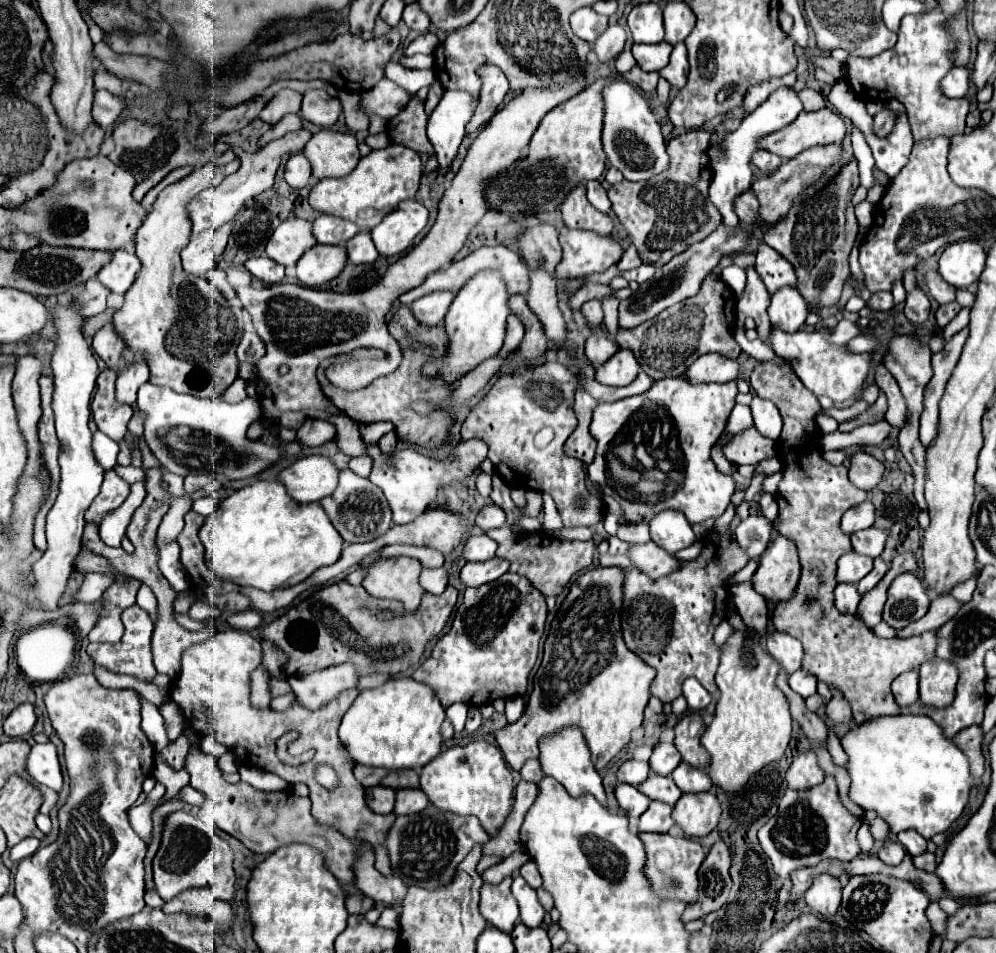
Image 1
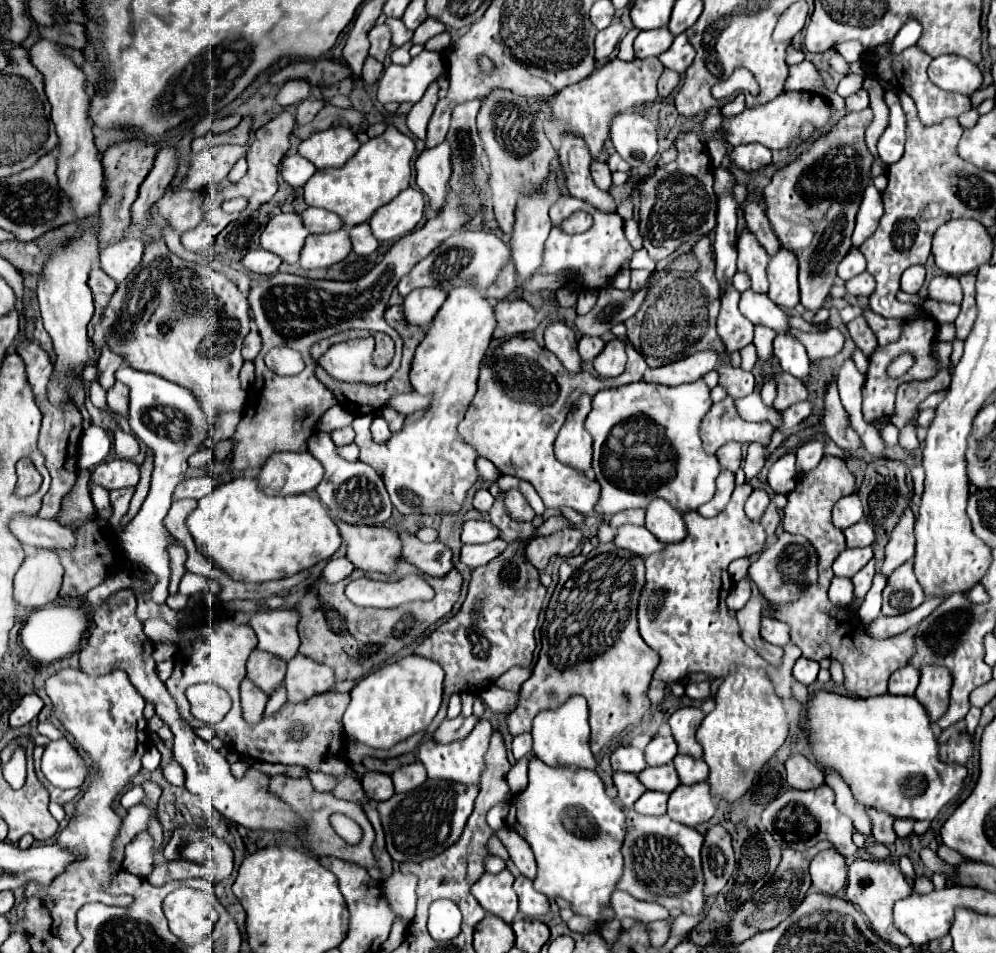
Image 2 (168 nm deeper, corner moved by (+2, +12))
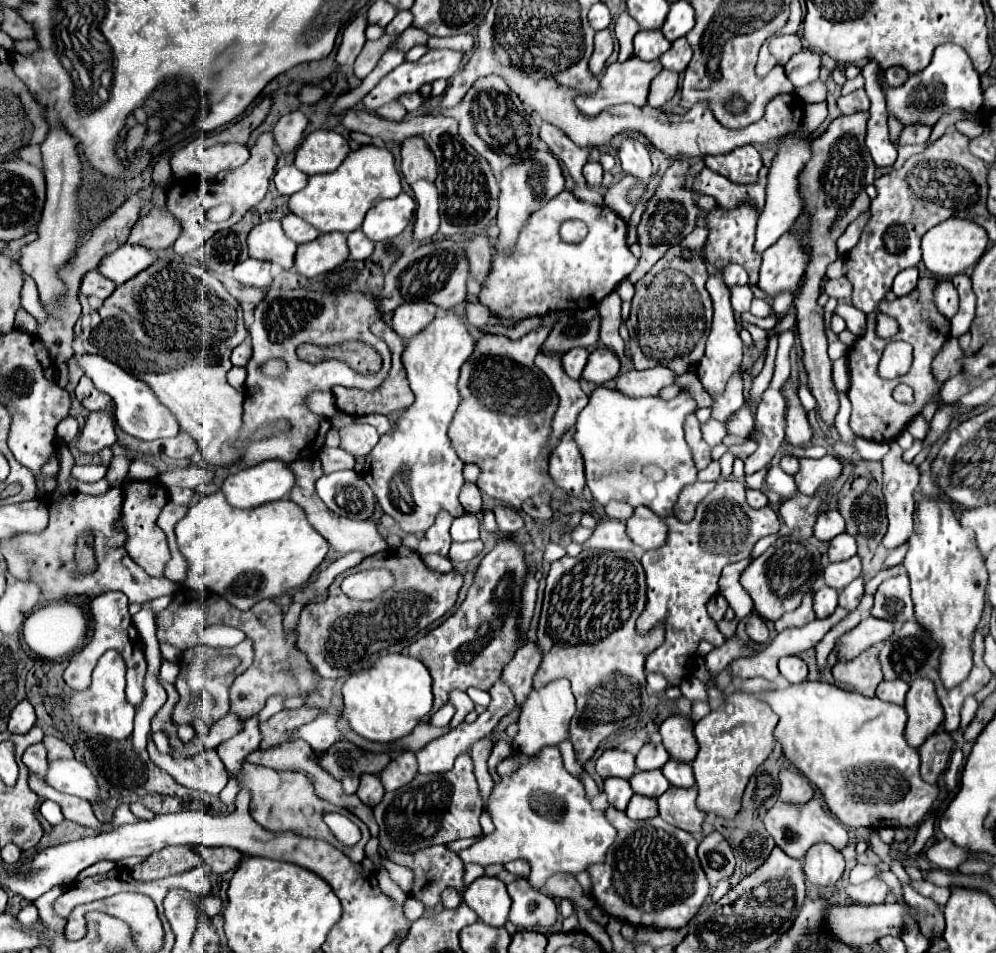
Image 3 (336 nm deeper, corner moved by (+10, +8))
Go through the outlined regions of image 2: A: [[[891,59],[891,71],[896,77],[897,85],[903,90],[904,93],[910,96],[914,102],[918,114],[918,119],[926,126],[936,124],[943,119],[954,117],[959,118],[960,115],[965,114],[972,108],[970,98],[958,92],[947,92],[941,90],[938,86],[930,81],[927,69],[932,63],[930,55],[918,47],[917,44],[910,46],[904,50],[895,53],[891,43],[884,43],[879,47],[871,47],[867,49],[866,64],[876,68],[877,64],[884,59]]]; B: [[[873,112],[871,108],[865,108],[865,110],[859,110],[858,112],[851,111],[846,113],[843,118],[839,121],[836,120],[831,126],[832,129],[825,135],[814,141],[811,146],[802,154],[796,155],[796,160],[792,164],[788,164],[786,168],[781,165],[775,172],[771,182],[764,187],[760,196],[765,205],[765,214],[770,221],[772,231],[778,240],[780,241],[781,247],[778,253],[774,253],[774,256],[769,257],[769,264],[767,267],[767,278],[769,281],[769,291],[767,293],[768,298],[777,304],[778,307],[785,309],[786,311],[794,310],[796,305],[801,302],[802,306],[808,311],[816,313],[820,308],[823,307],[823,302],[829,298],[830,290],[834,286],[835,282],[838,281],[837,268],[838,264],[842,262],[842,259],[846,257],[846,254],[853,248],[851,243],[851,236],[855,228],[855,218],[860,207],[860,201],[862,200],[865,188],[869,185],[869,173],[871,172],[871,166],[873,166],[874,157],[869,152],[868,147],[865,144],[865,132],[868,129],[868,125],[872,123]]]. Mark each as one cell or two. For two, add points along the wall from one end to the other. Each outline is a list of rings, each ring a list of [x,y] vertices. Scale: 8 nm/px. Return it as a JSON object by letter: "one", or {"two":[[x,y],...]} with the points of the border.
{"A":"one","B":{"two":[[781,247],[789,249],[797,260],[798,291],[801,301]]}}

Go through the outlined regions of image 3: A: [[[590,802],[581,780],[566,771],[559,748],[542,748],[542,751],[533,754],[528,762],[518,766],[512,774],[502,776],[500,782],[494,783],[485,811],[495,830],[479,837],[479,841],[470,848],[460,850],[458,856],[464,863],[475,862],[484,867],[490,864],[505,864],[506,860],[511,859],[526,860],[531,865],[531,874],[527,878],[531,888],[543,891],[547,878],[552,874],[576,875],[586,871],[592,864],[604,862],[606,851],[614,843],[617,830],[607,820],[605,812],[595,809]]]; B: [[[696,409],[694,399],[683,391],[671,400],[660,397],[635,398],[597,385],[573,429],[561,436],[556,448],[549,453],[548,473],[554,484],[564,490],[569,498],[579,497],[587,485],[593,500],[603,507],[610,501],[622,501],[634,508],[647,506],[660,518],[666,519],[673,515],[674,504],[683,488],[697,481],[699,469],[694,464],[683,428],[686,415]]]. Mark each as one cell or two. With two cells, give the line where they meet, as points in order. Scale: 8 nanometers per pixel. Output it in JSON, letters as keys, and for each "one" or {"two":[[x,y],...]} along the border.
{"A":"one","B":{"two":[[572,430],[571,437],[581,456],[586,484]]}}

